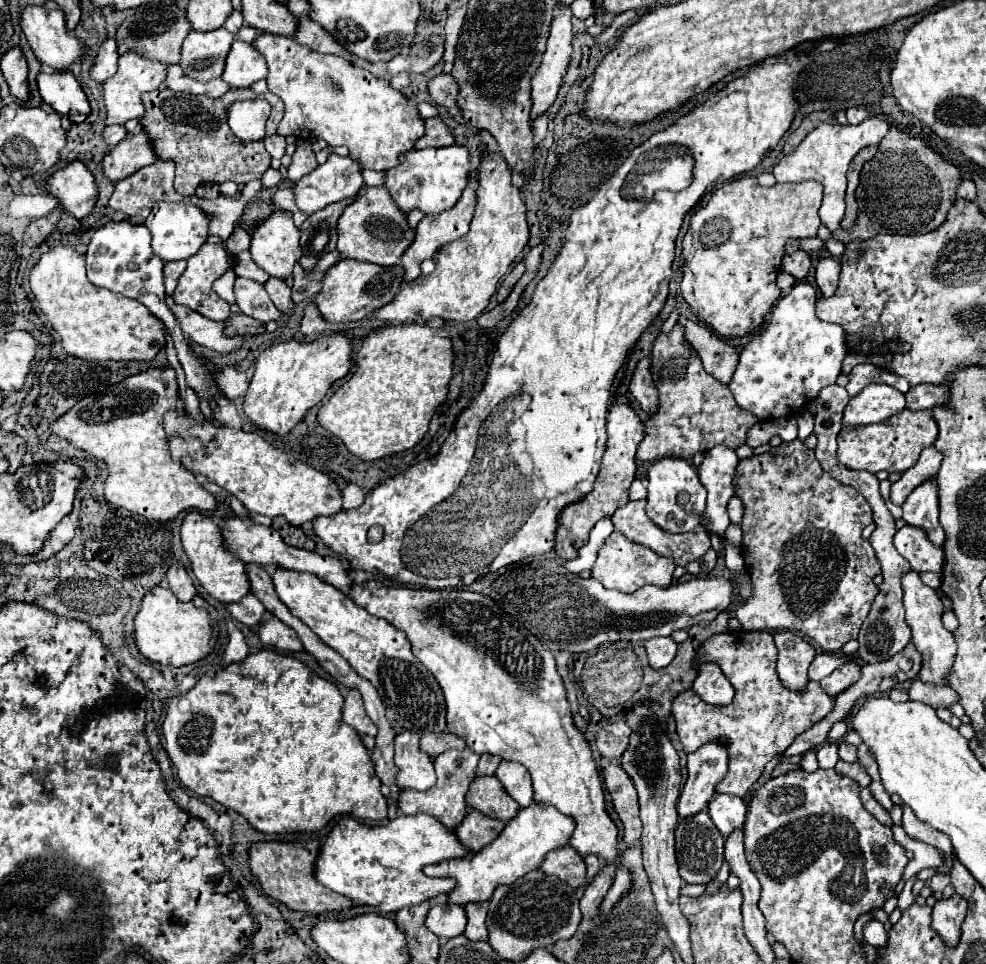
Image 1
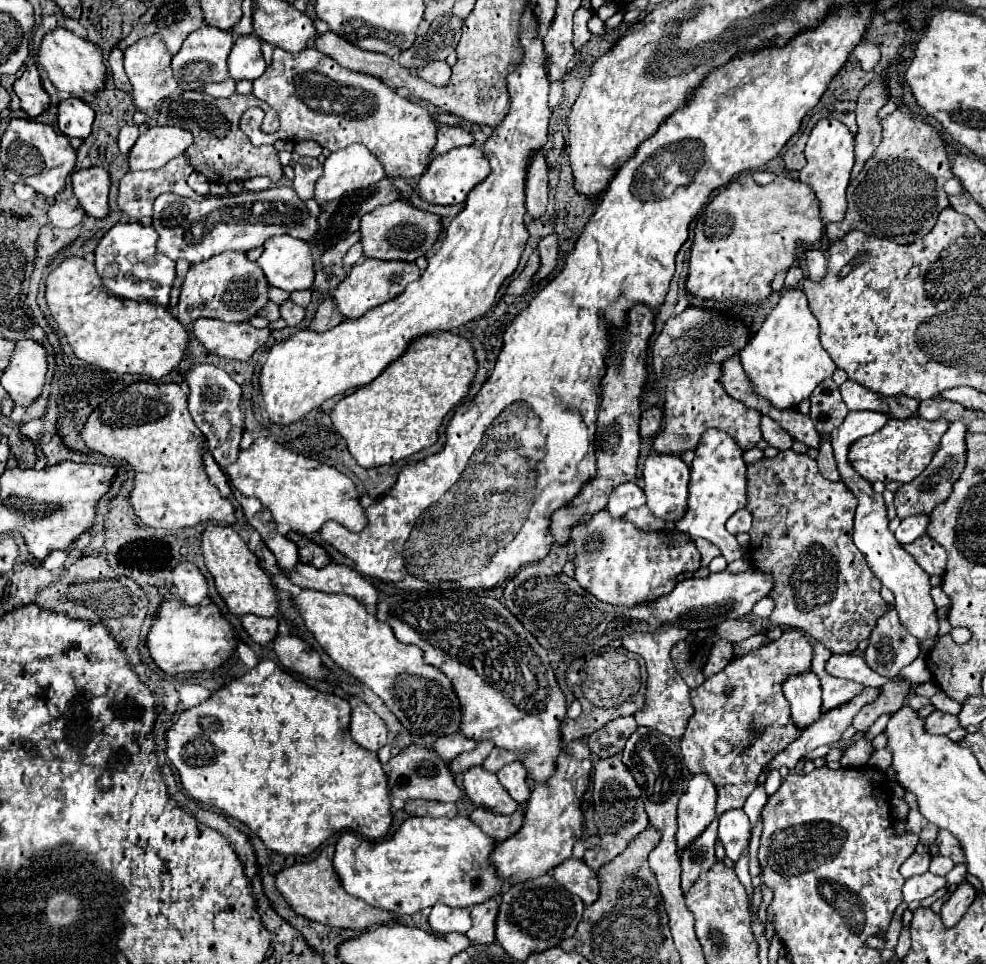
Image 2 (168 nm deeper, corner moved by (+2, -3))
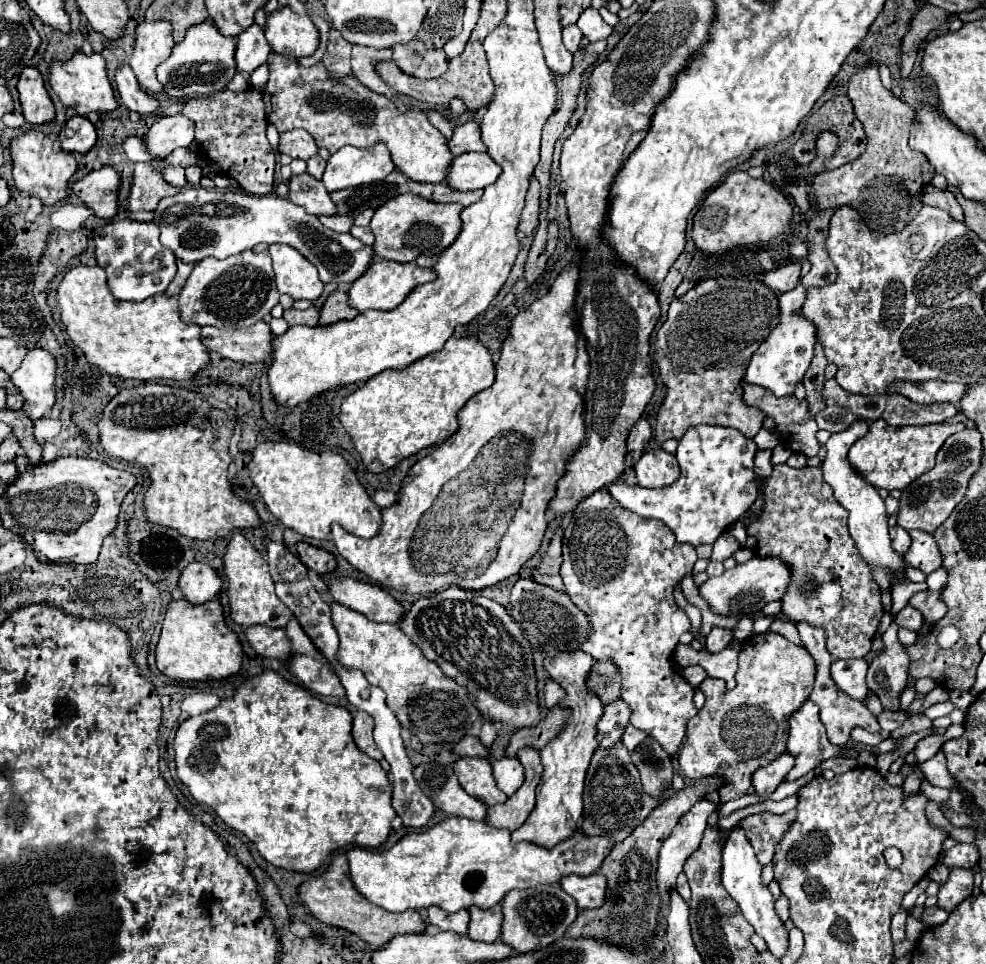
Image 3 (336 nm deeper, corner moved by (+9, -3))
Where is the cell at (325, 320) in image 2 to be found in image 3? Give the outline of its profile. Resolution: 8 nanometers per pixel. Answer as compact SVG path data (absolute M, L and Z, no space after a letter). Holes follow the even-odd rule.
M336 290L328 296L328 300L322 306L320 312L320 324L328 326L340 320L352 320L358 312L348 304L348 294L342 290Z

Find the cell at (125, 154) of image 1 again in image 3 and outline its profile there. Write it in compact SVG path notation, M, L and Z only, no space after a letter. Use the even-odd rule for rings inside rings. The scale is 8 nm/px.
M164 116L152 124L144 142L154 156L168 156L194 140L194 124L186 116Z

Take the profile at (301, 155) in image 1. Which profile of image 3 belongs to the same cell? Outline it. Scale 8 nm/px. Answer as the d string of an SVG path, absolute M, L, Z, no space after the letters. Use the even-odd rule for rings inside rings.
M300 174L300 176L292 176L288 186L290 186L288 198L294 204L302 206L306 212L316 216L320 214L336 216L336 204L332 202L328 190L320 180L312 178L310 174Z

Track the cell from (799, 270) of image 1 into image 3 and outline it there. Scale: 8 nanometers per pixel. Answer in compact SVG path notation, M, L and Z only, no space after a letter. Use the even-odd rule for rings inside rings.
M792 262L786 266L780 266L776 270L770 270L764 274L764 282L778 292L790 292L800 282L800 264Z

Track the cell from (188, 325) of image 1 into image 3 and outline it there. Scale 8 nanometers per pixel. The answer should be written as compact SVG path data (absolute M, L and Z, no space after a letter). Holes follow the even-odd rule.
M266 322L248 328L202 328L204 346L234 362L264 362L272 356L272 332Z

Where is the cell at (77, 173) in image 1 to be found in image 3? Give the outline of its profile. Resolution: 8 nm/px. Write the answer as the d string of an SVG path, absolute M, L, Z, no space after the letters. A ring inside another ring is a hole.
M112 166L92 170L74 184L76 196L94 212L94 216L110 220L118 212L120 174Z

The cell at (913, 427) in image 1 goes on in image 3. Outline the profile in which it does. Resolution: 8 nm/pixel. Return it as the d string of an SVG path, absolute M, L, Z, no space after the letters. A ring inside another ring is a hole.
M886 420L870 424L868 434L858 438L848 454L852 468L856 468L874 488L904 490L918 476L934 468L936 454L948 436L962 430L964 424L930 424L930 426L900 426L894 428Z

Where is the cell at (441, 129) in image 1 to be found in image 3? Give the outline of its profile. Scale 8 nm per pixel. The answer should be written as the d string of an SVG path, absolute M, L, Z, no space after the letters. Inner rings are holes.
M478 122L460 124L454 136L448 140L448 146L454 156L466 154L466 152L486 152L484 142L480 138L480 124Z

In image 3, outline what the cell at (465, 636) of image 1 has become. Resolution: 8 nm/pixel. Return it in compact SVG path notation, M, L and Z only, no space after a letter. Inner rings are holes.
M450 586L436 596L414 602L400 628L414 644L420 644L428 660L436 660L444 674L468 688L476 708L486 718L506 726L536 726L544 718L538 708L530 644L498 602ZM492 616L502 622L502 628L494 624Z

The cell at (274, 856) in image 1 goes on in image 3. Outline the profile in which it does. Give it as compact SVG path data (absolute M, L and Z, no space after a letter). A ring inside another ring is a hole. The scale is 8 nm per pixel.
M334 854L328 870L322 876L318 876L310 882L304 882L300 886L300 898L304 900L306 908L312 912L314 918L318 918L320 922L350 930L350 932L358 934L362 940L366 940L368 944L372 944L374 948L382 948L396 934L420 934L426 928L424 920L420 918L420 914L416 910L392 914L392 912L386 912L384 908L364 900L364 896L360 896L360 892L356 892L356 886L352 884L346 854Z

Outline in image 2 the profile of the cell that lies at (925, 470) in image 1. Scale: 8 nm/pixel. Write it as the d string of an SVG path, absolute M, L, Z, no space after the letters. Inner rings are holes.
M951 422L949 430L941 438L941 444L939 444L935 456L931 458L931 464L915 480L903 484L895 492L895 510L901 520L905 516L913 516L913 514L923 514L923 512L931 514L931 510L949 496L953 482L959 478L963 464L965 464L965 440L963 440L965 432L967 432L967 428L961 422Z

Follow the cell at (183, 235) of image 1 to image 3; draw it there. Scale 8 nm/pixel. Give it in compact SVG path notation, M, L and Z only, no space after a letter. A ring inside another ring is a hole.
M182 188L176 196L164 198L156 208L154 222L160 228L160 240L184 262L200 262L202 258L228 258L254 248L260 242L288 244L310 260L322 282L352 284L370 268L374 260L372 246L362 244L352 234L338 234L320 224L314 214L304 212L288 198L252 196L242 192L216 192L204 188Z

